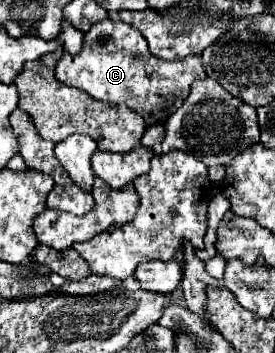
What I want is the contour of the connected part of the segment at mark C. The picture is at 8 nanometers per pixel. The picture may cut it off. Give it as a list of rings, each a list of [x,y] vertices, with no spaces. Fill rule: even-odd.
[[[103,20],[93,24],[85,34],[83,50],[75,56],[63,54],[55,72],[57,80],[67,86],[81,88],[101,102],[125,104],[131,110],[147,116],[147,126],[163,124],[169,114],[173,114],[173,110],[177,110],[189,96],[193,80],[207,76],[199,54],[189,54],[187,58],[175,62],[159,60],[149,52],[147,40],[141,36],[141,32],[121,20]]]

